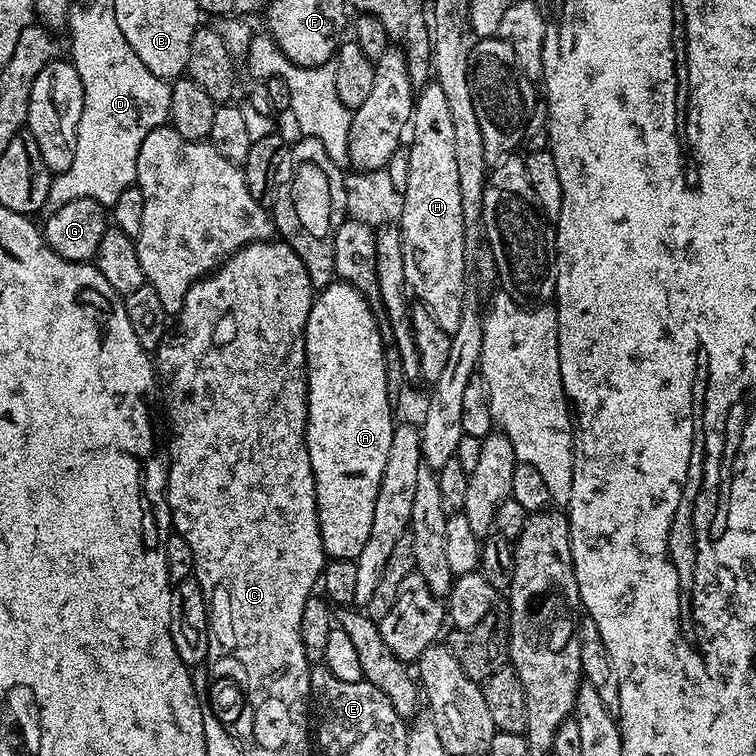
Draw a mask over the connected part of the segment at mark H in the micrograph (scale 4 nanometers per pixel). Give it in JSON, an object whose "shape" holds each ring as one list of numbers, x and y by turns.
{"shape":[[431,82,419,89,414,100,410,121,410,178,406,178,403,197,412,208,402,206,398,219,401,242,404,244,405,282,411,295,417,296,419,303,442,326,442,330,454,333,462,319,462,308,466,297,464,290,464,228,462,214,462,195,459,194,458,167,455,158,454,123,450,105,440,83]]}

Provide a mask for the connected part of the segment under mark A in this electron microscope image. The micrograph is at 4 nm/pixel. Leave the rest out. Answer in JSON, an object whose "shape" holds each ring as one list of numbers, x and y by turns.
{"shape":[[333,282,319,289,304,331,308,382,306,442,316,483,316,513,322,546,333,560,356,561,362,554,362,546,366,546,366,538,370,538,370,526,374,526,374,502,378,498,382,470,386,470,394,427,394,406,388,401,386,386,385,343,366,298,362,298,354,286]]}

